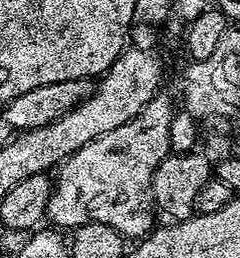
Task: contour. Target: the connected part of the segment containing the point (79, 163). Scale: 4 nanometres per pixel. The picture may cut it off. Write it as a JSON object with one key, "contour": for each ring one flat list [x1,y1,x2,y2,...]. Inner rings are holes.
{"contour":[[165,95,153,97,135,119,123,123,123,127,115,127,115,131,107,131,107,135,99,135,99,139,79,147,79,151,56,166,48,220,61,231,101,223,125,239,141,239,152,233,155,228,153,176,159,163,170,156,169,132,174,114,175,106]]}

